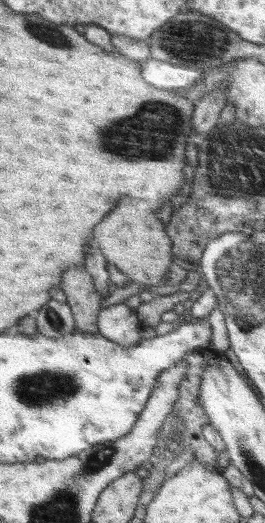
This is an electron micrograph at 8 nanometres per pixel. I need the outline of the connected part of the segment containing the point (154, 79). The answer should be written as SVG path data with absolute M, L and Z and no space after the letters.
M152 57L148 61L142 61L142 66L146 81L158 89L175 91L179 88L194 87L204 77L204 71L197 66L174 65L170 61Z

